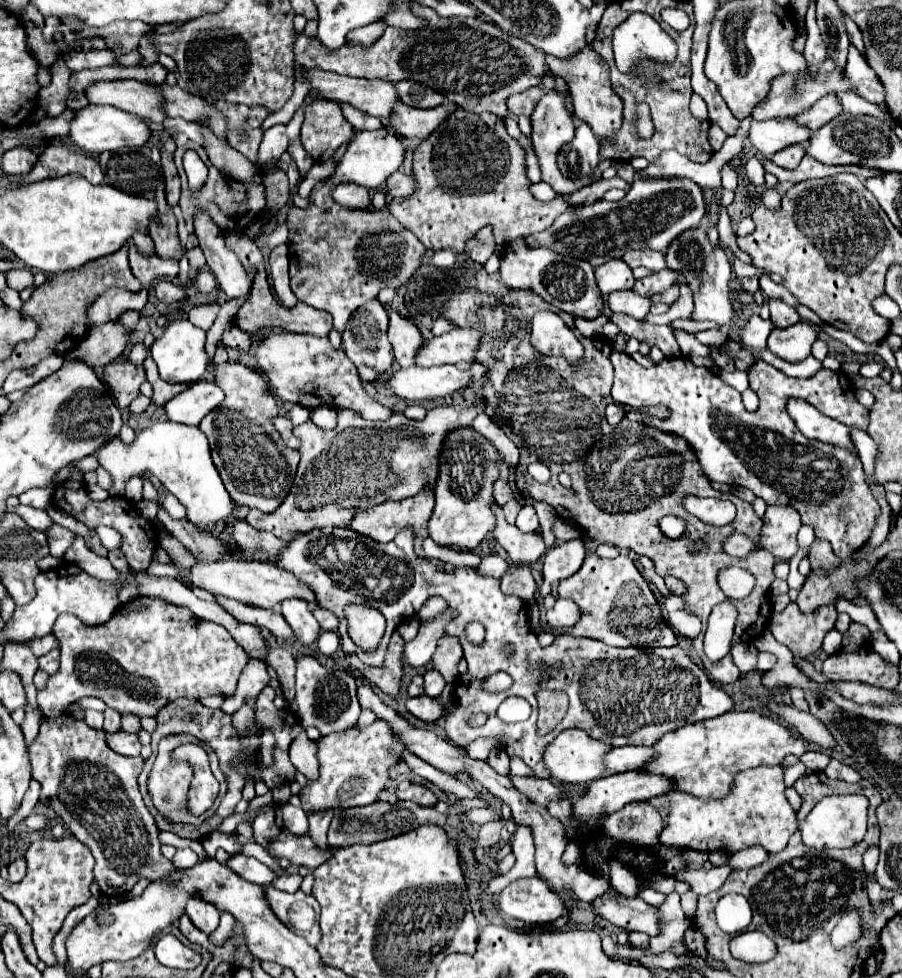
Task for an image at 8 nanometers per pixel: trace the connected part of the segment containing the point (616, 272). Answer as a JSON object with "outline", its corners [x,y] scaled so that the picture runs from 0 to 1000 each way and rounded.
{"outline":[[[675,266],[662,272],[660,282],[662,282],[662,292],[669,305],[673,305],[682,297],[697,297],[704,290],[700,274],[691,266]]]}

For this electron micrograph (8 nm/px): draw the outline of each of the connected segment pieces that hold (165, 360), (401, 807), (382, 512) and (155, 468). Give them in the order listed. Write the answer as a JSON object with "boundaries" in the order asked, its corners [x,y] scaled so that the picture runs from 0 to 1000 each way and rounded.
{"boundaries":[[[[192,327],[178,346],[167,354],[167,364],[176,374],[176,384],[183,391],[216,391],[234,374],[234,368],[227,360],[227,337],[214,333],[210,327]]],[[[414,820],[407,824],[380,828],[378,832],[369,834],[367,845],[365,845],[365,865],[367,867],[385,867],[391,863],[409,865],[414,861],[449,853],[471,840],[480,840],[480,843],[491,845],[496,840],[496,832],[487,832],[480,824],[462,824],[458,820],[440,820],[438,824],[433,824],[429,820]]],[[[471,499],[467,505],[462,507],[456,507],[456,509],[449,509],[445,513],[425,513],[422,517],[416,517],[414,521],[407,521],[407,524],[400,524],[396,526],[396,530],[387,536],[389,542],[396,542],[418,554],[433,554],[442,542],[447,540],[456,540],[460,544],[459,563],[466,571],[471,571],[469,562],[469,550],[473,548],[473,534],[480,526],[480,515],[482,515],[482,507],[476,499]]],[[[172,431],[170,436],[156,440],[145,454],[136,452],[132,446],[121,448],[105,462],[105,468],[110,470],[110,476],[114,476],[125,489],[125,497],[121,501],[123,507],[136,507],[139,495],[147,487],[167,485],[190,505],[194,505],[201,515],[205,515],[207,530],[223,542],[229,542],[229,538],[234,538],[241,532],[252,534],[258,528],[261,513],[256,513],[243,489],[243,483],[234,470],[232,450],[221,440],[221,436],[207,436],[196,431]]]]}

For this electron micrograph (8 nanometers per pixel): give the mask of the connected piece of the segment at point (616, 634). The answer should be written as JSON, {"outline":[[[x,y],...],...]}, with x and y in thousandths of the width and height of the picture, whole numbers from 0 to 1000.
{"outline":[[[653,566],[644,583],[635,591],[620,595],[619,609],[623,611],[623,608],[631,609],[635,616],[640,616],[642,622],[646,622],[642,636],[631,644],[631,648],[635,650],[660,652],[671,656],[673,661],[728,663],[751,658],[751,650],[733,630],[726,607],[720,603],[717,595],[693,566],[684,569],[682,573],[669,573],[662,571],[662,566]]]}

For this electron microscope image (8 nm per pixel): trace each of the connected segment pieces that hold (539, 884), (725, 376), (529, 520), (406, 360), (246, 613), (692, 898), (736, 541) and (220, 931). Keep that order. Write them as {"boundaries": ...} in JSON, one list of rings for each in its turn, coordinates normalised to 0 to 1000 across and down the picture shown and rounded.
{"boundaries":[[[[602,898],[571,900],[553,914],[553,930],[586,945],[615,943],[624,935],[624,928],[624,920]]],[[[815,378],[815,380],[795,380],[795,384],[804,391],[804,393],[808,393],[808,395],[813,395],[815,399],[819,399],[819,401],[824,401],[824,399],[828,399],[830,397],[830,387],[828,387],[828,380],[822,380],[822,378]]],[[[580,517],[573,526],[573,540],[580,542],[580,544],[591,544],[591,542],[595,542],[595,538],[598,538],[598,532],[595,532],[593,519]]],[[[431,315],[431,350],[442,374],[451,376],[458,372],[458,362],[462,362],[462,354],[467,354],[469,344],[453,325],[447,325],[440,317]]],[[[241,611],[241,616],[254,628],[258,628],[265,636],[276,636],[276,638],[283,638],[287,642],[296,642],[312,652],[327,652],[325,644],[312,629],[309,621],[304,623],[278,622],[278,620],[269,620],[267,616],[263,618],[263,616],[252,613],[252,611]]],[[[771,912],[755,914],[755,926],[757,926],[757,933],[762,935],[762,939],[768,939],[768,935],[773,930],[773,914]]],[[[810,548],[806,554],[804,554],[804,558],[802,558],[802,562],[808,566],[808,569],[815,569],[815,571],[824,571],[830,562],[835,562],[837,560],[837,556],[833,554],[833,552],[828,552],[828,550],[822,550],[822,548]]],[[[245,933],[245,943],[243,943],[241,951],[234,955],[234,963],[241,965],[241,967],[245,967],[245,965],[254,959],[254,955],[256,955],[256,951],[258,951],[258,943],[261,943],[261,939],[256,939],[254,933],[252,933],[252,935]]]]}

